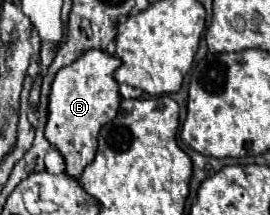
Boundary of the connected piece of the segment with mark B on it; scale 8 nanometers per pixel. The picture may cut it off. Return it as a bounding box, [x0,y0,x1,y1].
[46,49,122,177]

